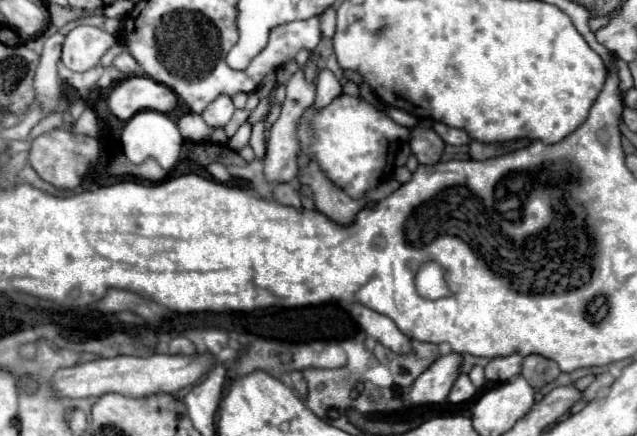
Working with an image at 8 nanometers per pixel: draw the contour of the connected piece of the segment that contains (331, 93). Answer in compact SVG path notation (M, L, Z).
M321 69L319 71L315 87L317 87L317 95L315 95L313 109L317 109L317 111L325 109L335 97L341 95L341 85L339 85L337 77L329 69Z

